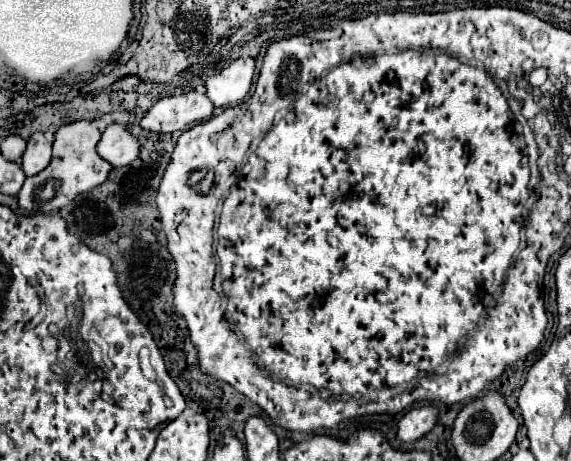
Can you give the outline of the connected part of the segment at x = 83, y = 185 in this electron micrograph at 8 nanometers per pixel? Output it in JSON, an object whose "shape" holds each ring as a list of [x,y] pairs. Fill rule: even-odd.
{"shape":[[[76,121],[60,127],[54,139],[54,155],[50,165],[40,171],[36,177],[28,177],[18,193],[20,209],[26,213],[56,213],[64,205],[68,205],[76,195],[102,185],[112,171],[110,163],[106,163],[96,153],[96,143],[100,141],[102,131],[92,121]]]}

